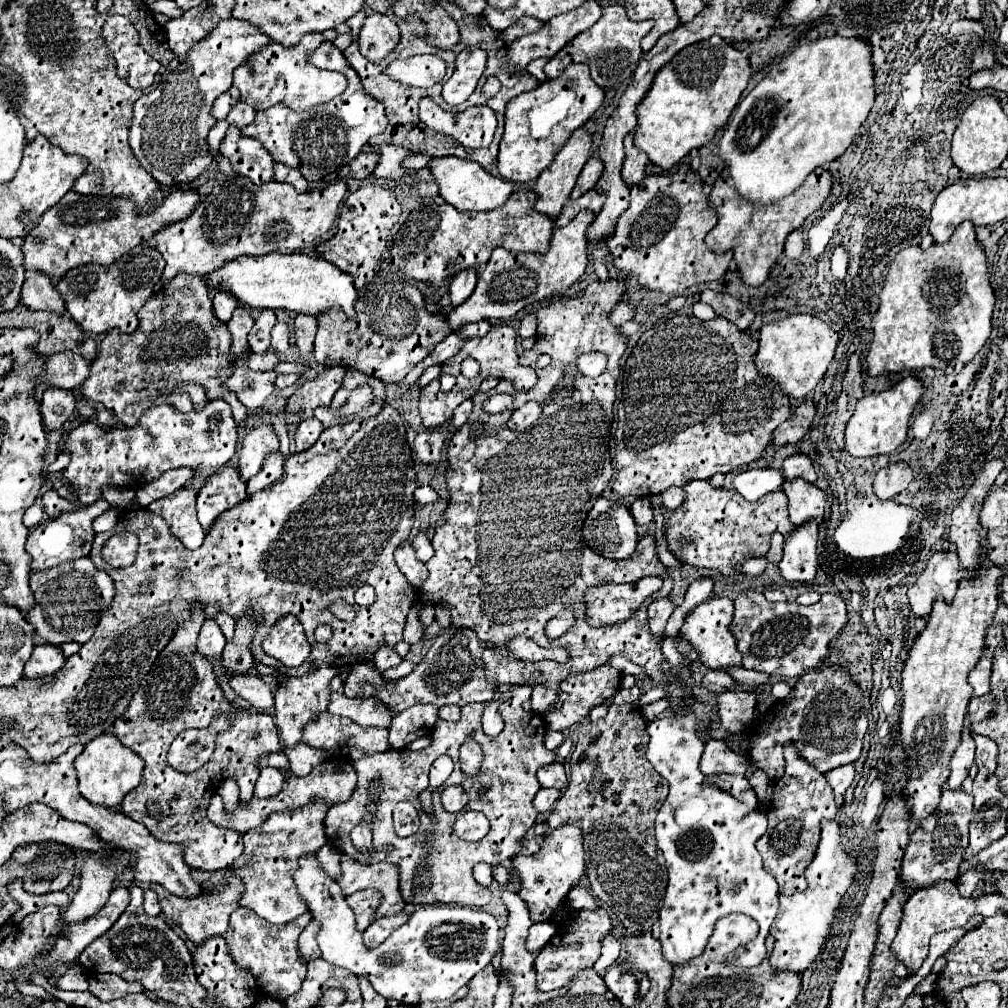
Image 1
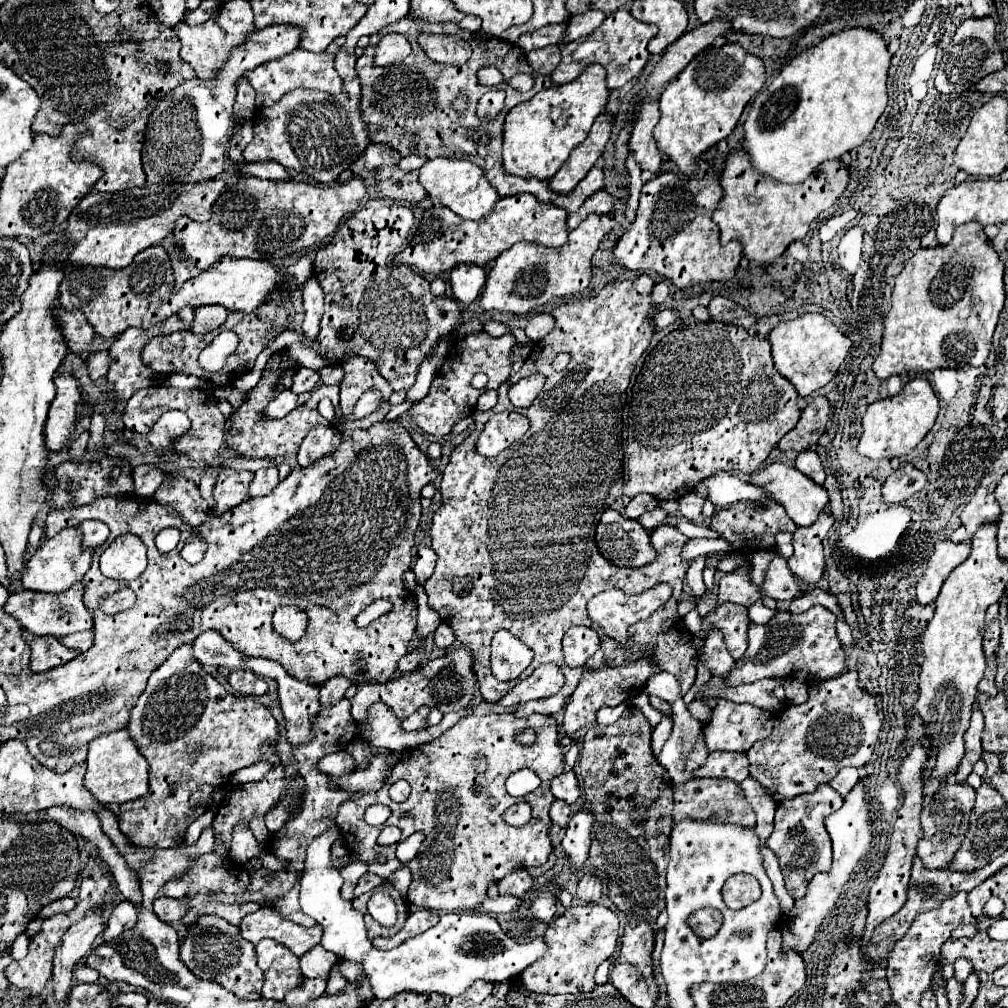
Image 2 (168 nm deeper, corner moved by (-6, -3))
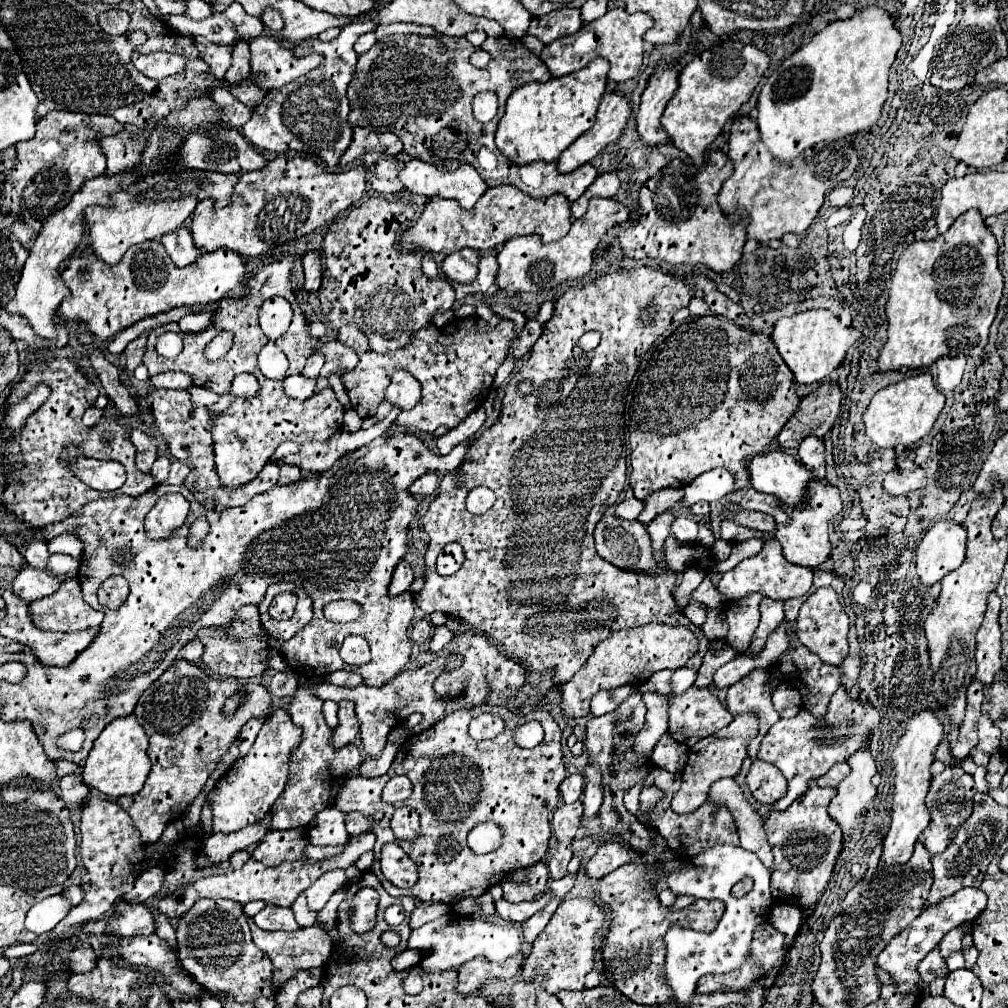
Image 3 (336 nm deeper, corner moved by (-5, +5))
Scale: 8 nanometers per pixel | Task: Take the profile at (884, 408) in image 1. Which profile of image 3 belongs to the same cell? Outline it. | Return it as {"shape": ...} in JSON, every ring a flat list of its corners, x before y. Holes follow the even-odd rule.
{"shape":[[928,372,904,378,898,384,878,390,872,402,868,404,862,416,866,426,866,436,880,448,912,446,932,430,942,408,944,408,944,396,936,390,932,376]]}

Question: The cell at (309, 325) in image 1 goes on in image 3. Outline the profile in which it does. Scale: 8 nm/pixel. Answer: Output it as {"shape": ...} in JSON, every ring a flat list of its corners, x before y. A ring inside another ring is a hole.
{"shape":[[308,252,302,258,302,264,304,264,304,274,306,274,306,280,304,280,306,292,318,292,320,284,322,284,322,262,320,262,320,256,316,252]]}

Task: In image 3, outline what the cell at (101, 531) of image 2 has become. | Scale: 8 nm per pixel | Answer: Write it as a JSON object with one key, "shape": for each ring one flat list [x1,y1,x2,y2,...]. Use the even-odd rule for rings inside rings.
{"shape":[[76,530,64,532,64,534,60,534,60,536,56,536,54,540,48,542,48,550,50,552,70,554,72,558,82,558,82,546,84,546,84,542,78,538]]}

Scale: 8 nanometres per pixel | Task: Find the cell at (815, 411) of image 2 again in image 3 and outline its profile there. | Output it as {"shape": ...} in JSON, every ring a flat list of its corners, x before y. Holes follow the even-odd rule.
{"shape":[[822,384,816,392,800,400,798,410,778,434,778,444,784,448,798,448,806,436,822,438,840,414,840,388,838,384]]}

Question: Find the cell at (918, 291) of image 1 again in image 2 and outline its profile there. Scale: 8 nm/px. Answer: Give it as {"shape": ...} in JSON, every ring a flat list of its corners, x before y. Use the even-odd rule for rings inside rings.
{"shape":[[967,222,963,226,957,226,949,244,917,250,903,266,903,272,895,278,891,310,883,320,885,328,881,354,873,362,873,372,877,374,877,378,887,380,893,374,905,372,981,366,991,350,991,336,1003,308,1003,298,1003,262,989,244,983,226,979,222]]}

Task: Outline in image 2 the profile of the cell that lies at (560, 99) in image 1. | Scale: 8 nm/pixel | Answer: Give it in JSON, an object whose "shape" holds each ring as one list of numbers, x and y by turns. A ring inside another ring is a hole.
{"shape":[[591,64,577,80,551,86,543,92,537,92,531,100,517,104,505,118,503,168,521,178,553,178,569,158,571,150,587,138,591,124,603,112,607,98,609,88,605,84,605,68,601,64]]}

